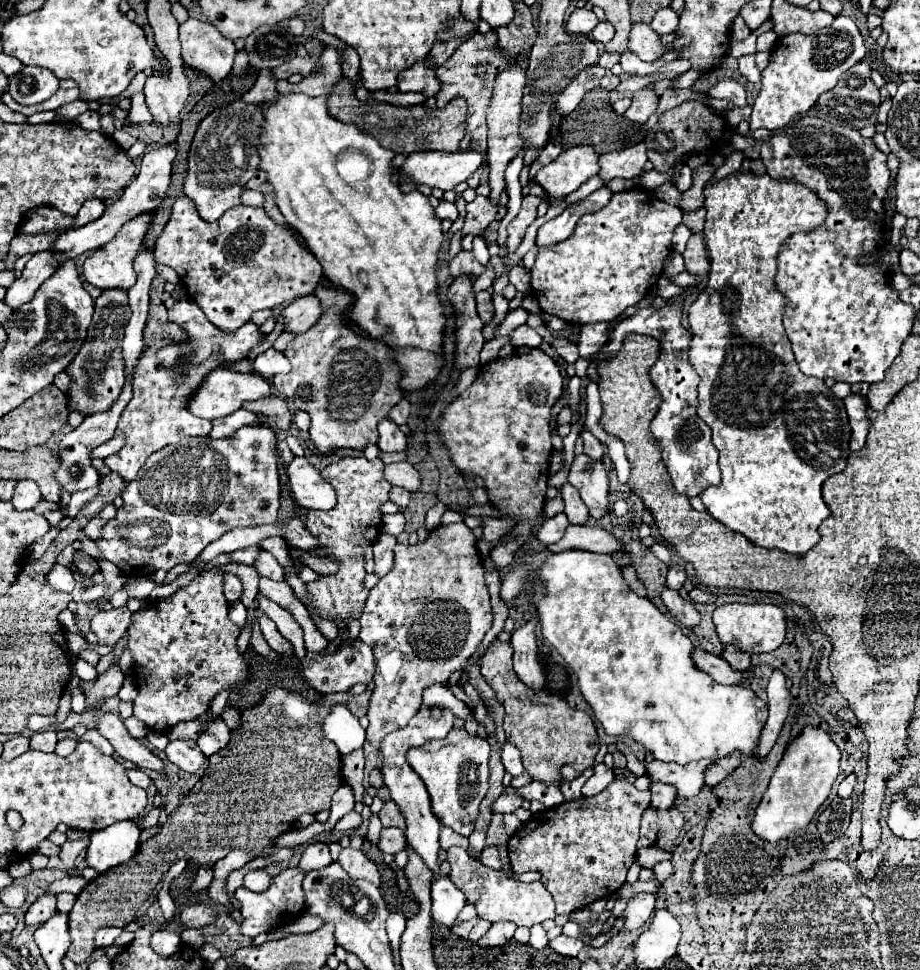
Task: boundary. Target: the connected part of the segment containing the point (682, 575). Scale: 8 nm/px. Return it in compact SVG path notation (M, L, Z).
M672 564L668 570L668 580L666 580L668 588L680 590L684 586L684 582L686 582L686 570L680 564Z

